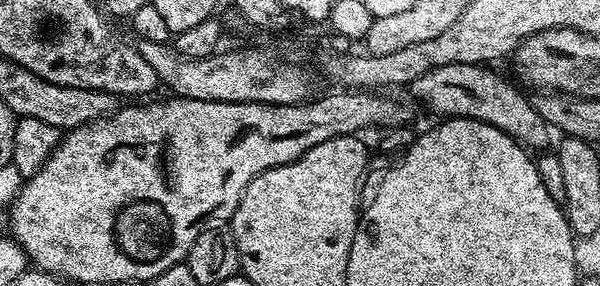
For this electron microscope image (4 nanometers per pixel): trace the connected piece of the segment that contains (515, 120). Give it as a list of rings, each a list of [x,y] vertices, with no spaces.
[[[445,64],[441,68],[433,68],[411,82],[409,93],[416,103],[419,101],[421,105],[428,106],[435,114],[443,114],[439,116],[444,119],[472,118],[487,122],[514,138],[520,146],[535,152],[543,152],[550,147],[547,145],[551,142],[553,130],[537,112],[534,101],[530,97],[527,99],[511,83],[498,78],[486,65]]]

